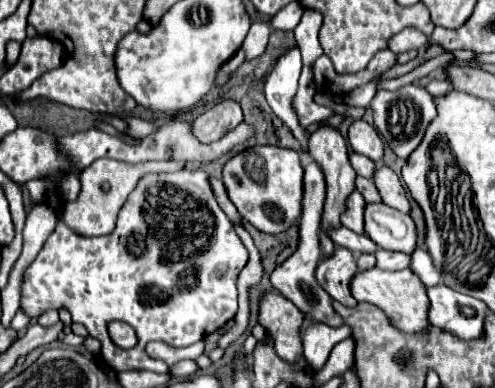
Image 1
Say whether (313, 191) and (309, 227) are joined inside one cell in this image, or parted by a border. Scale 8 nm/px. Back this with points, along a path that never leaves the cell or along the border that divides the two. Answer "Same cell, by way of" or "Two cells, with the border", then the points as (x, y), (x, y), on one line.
Same cell, by way of (311, 209)

